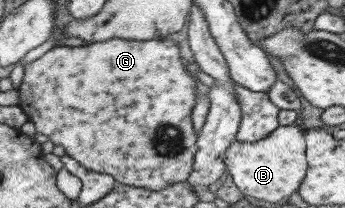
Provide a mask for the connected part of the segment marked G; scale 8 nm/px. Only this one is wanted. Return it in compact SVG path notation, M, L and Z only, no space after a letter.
M113 38L105 41L84 43L82 46L55 46L46 51L39 59L26 63L23 68L18 91L18 106L34 125L37 133L47 136L54 145L61 145L64 153L79 162L85 169L95 173L110 175L115 183L159 191L166 185L185 182L192 170L194 155L197 151L196 133L192 128L191 110L195 103L195 77L189 76L181 59L178 45L172 39L152 38L145 41Z

